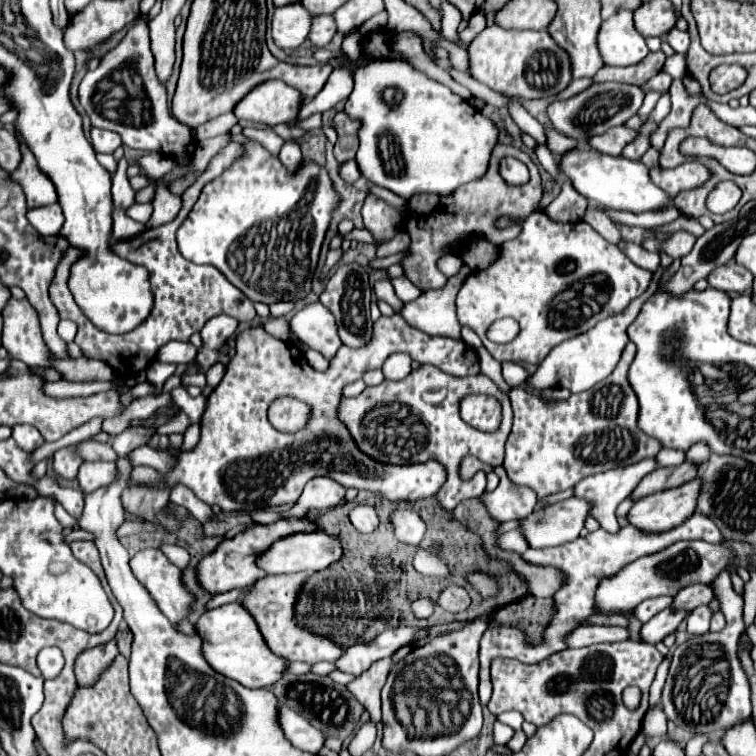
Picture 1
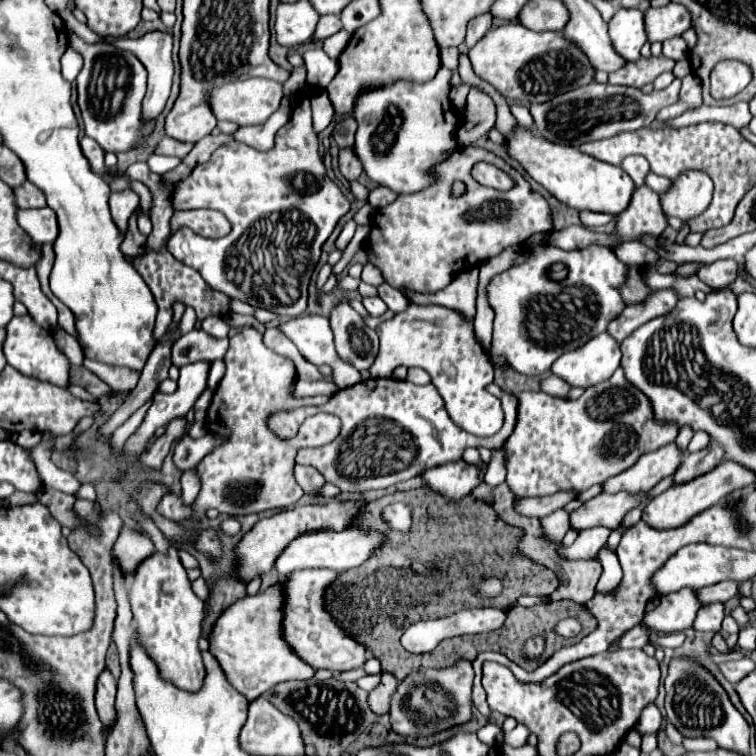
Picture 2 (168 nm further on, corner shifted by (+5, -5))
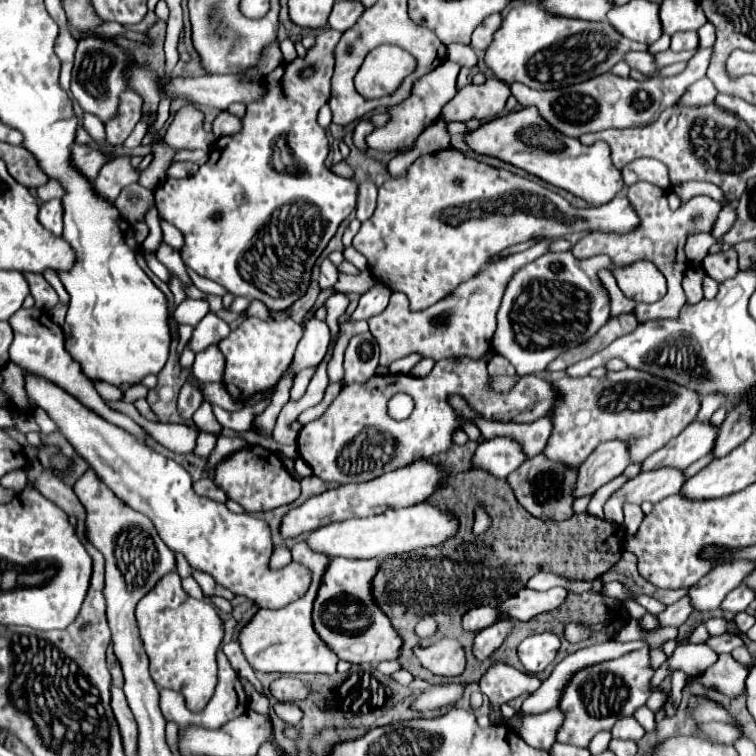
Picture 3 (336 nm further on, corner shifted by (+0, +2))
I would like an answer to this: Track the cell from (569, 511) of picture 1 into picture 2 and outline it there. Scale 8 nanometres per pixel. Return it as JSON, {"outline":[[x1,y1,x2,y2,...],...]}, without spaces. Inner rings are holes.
{"outline":[[618,492,618,494,598,494,592,500,584,502,578,510,570,512,570,530,574,532,582,532,586,528,594,528,594,526,606,526,606,528,618,528,622,516,640,506,646,504,646,496,642,494,626,494,626,492]]}

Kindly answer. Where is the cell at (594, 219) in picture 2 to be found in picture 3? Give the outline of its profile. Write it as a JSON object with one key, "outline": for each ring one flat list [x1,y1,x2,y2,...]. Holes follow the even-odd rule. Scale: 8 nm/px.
{"outline":[[443,149,439,153,421,155,403,177,391,177,379,187,377,209,367,219,353,239,353,247,367,257,373,277,387,285,391,291,401,291,409,297,411,309,421,311,443,297,447,297,461,281,475,277,495,255,517,243,525,243,535,237,559,239,567,233,603,231,625,235,637,229,639,215,631,207,625,191,613,201,599,207,575,209,561,195,547,191,535,181,513,175,505,169,493,169,485,163,469,159,455,149]]}

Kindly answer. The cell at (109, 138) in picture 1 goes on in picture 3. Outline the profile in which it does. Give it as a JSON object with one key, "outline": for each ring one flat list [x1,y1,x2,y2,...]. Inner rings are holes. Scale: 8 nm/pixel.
{"outline":[[83,145,71,147,71,165,87,179,93,181,103,167,103,157,99,153,91,153,91,149,83,149]]}

